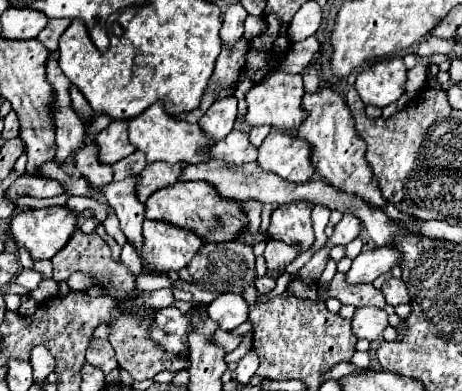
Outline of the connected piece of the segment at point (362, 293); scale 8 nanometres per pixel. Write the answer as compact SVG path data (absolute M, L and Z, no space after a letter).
M336 272L336 276L332 278L332 282L326 288L322 284L318 284L318 296L320 296L320 300L338 298L342 304L352 304L352 306L376 306L376 308L386 306L382 290L374 288L372 284L350 286L350 284L346 284L346 274L342 274L342 272Z

